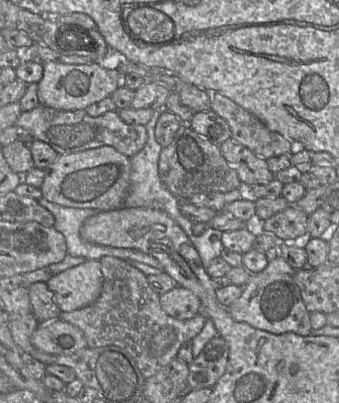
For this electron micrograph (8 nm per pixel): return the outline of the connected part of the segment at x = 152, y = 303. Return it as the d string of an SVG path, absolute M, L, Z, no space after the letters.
M106 256L99 261L103 286L98 299L81 309L62 312L59 318L77 326L84 333L89 348L117 346L126 350L147 379L176 359L180 348L201 332L208 318L203 314L188 320L169 316L161 307L160 295L150 287L144 273L120 258Z

